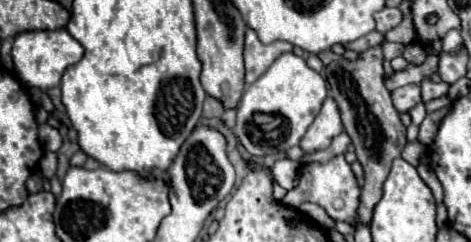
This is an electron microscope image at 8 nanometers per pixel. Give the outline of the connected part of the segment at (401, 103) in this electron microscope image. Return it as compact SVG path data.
M408 84L408 86L396 88L396 90L392 90L390 94L392 94L394 108L396 108L400 114L410 112L410 110L420 102L420 86L418 86L418 84Z

